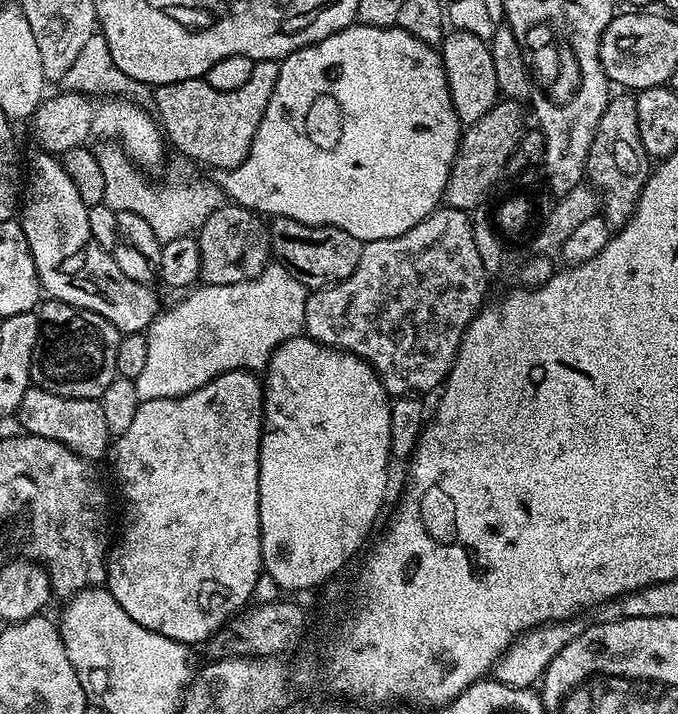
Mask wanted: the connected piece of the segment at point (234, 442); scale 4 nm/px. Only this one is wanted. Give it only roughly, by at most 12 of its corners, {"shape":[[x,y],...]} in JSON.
{"shape":[[264,385],[141,400],[108,592],[203,645],[262,574]]}

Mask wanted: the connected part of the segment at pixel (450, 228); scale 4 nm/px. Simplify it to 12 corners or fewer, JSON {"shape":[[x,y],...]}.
{"shape":[[440,206],[309,291],[303,335],[439,389],[490,275]]}

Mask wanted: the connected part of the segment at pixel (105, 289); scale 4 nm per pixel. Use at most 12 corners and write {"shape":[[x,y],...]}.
{"shape":[[37,151],[20,223],[40,287],[121,334],[162,311],[90,234],[63,159]]}

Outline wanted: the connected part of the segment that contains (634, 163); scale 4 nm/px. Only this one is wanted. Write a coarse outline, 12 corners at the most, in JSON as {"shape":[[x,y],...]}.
{"shape":[[635,95],[609,99],[584,160],[609,225],[650,175]]}

